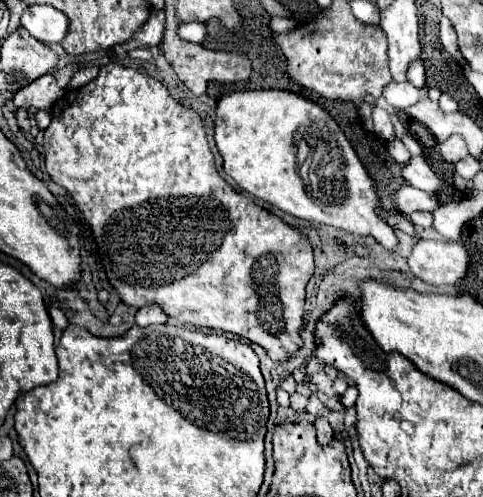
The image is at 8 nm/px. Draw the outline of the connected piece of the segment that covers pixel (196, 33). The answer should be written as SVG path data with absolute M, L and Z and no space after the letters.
M200 22L180 24L180 28L178 28L178 36L182 36L182 40L186 40L186 42L194 42L194 44L198 44L198 42L204 40L204 36L206 36L206 28L204 28L204 24L200 24Z

